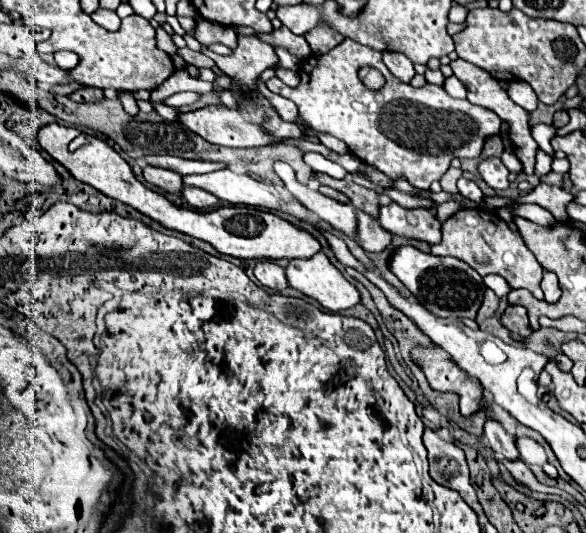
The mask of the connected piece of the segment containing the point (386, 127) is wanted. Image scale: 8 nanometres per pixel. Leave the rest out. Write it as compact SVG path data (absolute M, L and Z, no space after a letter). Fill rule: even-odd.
M344 40L328 54L310 56L300 64L298 76L300 84L296 88L286 86L276 76L270 78L266 86L292 100L298 106L300 118L312 130L340 138L364 164L374 166L390 178L404 174L416 188L426 190L434 180L440 180L452 158L478 158L484 140L500 132L500 118L488 108L450 98L446 90L436 84L414 88L400 82L384 66L380 52L354 40ZM362 66L372 66L382 72L386 78L382 90L368 90L360 82L358 70ZM438 124L444 124L442 144L438 144Z

